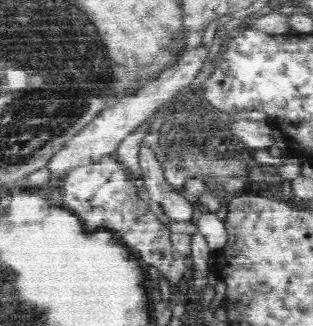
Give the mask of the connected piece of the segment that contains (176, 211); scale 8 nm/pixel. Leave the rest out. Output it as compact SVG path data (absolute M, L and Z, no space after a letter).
M139 146L139 167L144 182L144 195L149 201L160 204L172 221L189 222L193 216L193 200L174 189L163 174L163 167L157 161L151 147Z

